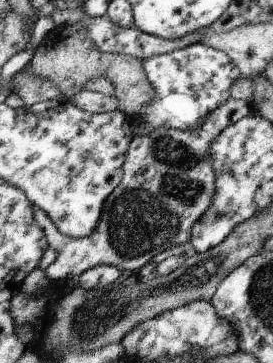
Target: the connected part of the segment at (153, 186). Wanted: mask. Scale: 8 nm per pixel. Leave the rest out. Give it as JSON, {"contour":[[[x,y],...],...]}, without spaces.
{"contour":[[[229,98],[221,107],[208,115],[204,122],[192,130],[178,130],[171,128],[153,128],[152,132],[137,134],[129,144],[125,163],[123,164],[123,177],[104,203],[98,226],[84,238],[72,238],[62,234],[55,222],[42,209],[35,209],[36,222],[47,235],[48,245],[59,250],[57,259],[47,267],[46,274],[51,282],[65,279],[74,279],[83,275],[89,268],[97,266],[115,266],[129,273],[141,273],[153,257],[161,257],[165,249],[177,249],[177,245],[185,245],[191,239],[195,223],[203,219],[203,213],[211,205],[216,189],[216,172],[210,156],[212,141],[242,117],[252,114],[252,102]]]}

